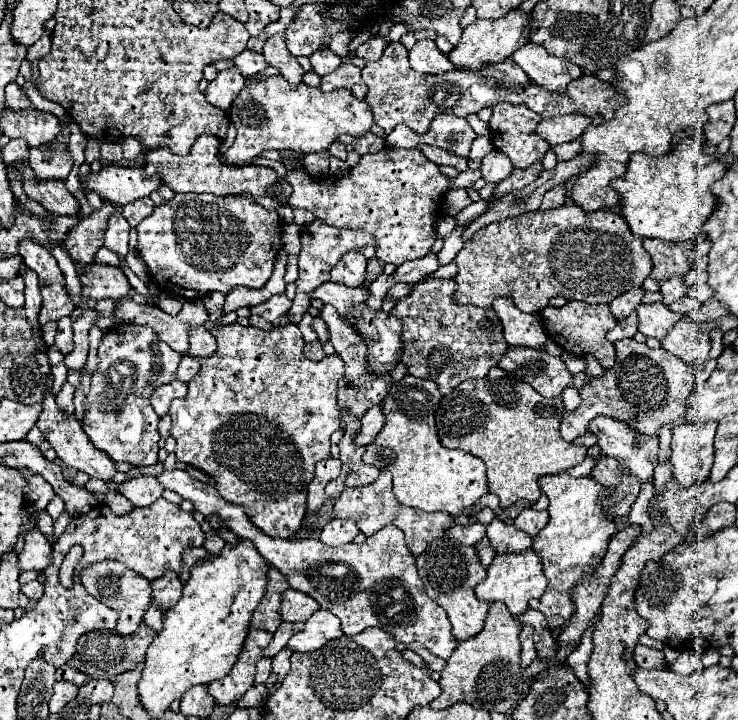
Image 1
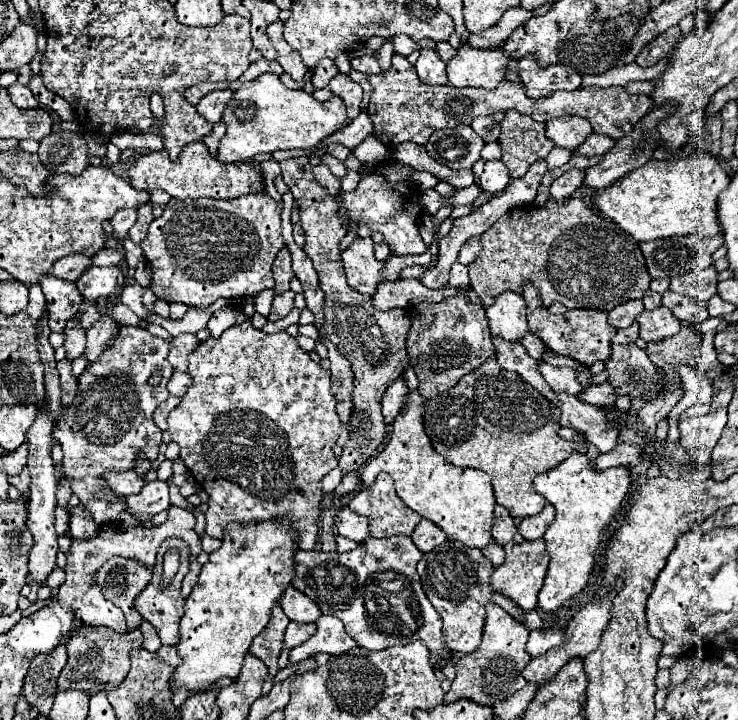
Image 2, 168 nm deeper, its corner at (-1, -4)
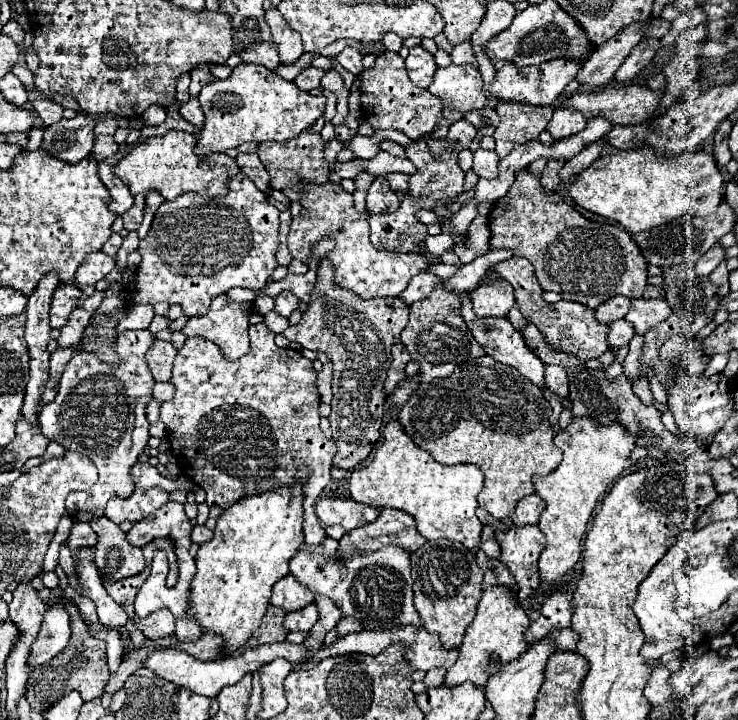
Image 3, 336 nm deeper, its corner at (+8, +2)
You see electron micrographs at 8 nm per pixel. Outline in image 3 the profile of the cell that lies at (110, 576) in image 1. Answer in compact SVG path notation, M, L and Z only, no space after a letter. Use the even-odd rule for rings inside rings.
M93 518L91 528L99 536L95 550L95 564L105 580L121 580L125 576L135 576L143 572L145 558L141 548L127 542L125 532L111 520Z

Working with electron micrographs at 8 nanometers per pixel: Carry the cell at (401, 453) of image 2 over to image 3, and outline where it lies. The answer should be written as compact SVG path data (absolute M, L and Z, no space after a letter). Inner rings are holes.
M397 420L385 428L383 444L377 448L375 458L365 466L351 472L349 478L351 498L361 504L375 506L377 510L395 508L411 514L417 522L419 534L427 540L447 538L461 542L465 548L477 548L481 542L483 524L475 516L477 494L483 488L483 472L473 464L445 466L421 450L401 428Z

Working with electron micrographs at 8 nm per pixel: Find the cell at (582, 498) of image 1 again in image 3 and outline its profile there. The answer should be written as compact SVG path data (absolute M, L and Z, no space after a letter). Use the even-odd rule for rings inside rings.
M587 416L573 418L571 424L565 430L559 430L555 434L555 444L563 452L563 462L549 476L533 478L535 492L547 504L547 508L541 514L541 522L539 522L539 528L547 536L547 546L541 552L541 558L539 558L539 574L541 574L543 582L553 582L553 580L561 578L567 570L571 570L577 564L579 554L581 554L581 540L583 540L583 534L587 530L587 522L589 522L597 502L609 492L609 488L621 476L621 472L631 466L629 454L635 450L635 438L621 424L603 426L603 424L597 424L593 418L587 418Z

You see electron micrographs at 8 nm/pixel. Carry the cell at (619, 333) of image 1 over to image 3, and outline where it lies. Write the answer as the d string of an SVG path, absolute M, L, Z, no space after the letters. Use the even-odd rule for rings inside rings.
M615 320L609 328L611 328L609 330L609 344L615 346L615 348L627 346L629 340L633 338L633 334L635 334L633 326L627 320Z

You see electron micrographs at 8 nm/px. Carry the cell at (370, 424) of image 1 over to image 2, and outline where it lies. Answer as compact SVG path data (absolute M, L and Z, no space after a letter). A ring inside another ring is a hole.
M396 380L394 384L388 386L388 390L382 396L382 414L384 414L384 424L390 426L398 414L398 410L402 408L402 404L406 402L406 394L408 394L408 386L404 384L404 380Z

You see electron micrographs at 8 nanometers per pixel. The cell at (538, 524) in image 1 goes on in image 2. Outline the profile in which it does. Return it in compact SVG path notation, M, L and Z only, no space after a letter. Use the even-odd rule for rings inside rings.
M546 502L544 510L542 510L540 514L536 514L536 516L524 518L524 520L520 522L518 530L520 530L520 534L522 534L526 540L540 540L540 538L544 538L544 532L546 532L546 528L552 524L552 520L554 520L554 508L552 508L552 504Z

